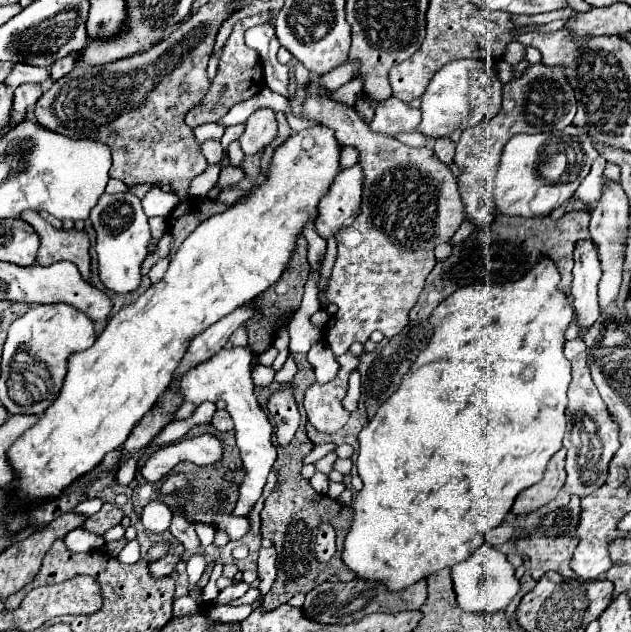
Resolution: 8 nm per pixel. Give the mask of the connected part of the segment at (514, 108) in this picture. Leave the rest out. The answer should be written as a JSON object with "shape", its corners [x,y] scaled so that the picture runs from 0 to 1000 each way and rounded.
{"shape":[[[851,98],[838,101],[826,120],[813,123],[797,136],[797,168],[784,187],[765,193],[762,199],[750,199],[731,209],[731,222],[724,225],[721,237],[721,259],[731,269],[731,278],[724,285],[727,285],[731,316],[737,320],[737,335],[740,335],[737,342],[756,361],[772,361],[781,351],[784,323],[778,310],[778,288],[784,282],[788,256],[794,250],[803,222],[823,209],[854,212],[854,209],[892,206],[908,193],[911,177],[914,177],[914,158],[895,120],[895,104],[892,101],[867,104],[861,98]]]}

